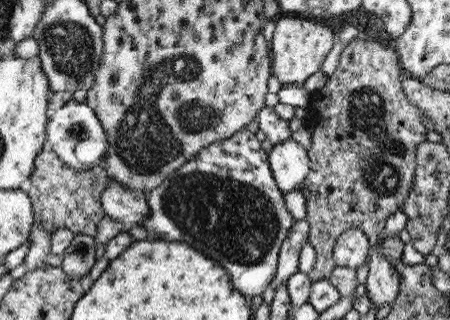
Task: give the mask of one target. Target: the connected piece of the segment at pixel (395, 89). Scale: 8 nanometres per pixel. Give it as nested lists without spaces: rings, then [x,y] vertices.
[[[351,40],[341,54],[341,60],[333,76],[329,77],[319,92],[323,94],[323,107],[315,108],[317,124],[313,128],[308,157],[310,173],[300,185],[306,200],[306,221],[310,224],[308,242],[315,249],[315,267],[308,273],[312,282],[329,279],[336,269],[335,246],[340,235],[350,228],[365,231],[371,246],[383,238],[382,231],[387,218],[402,210],[405,199],[415,186],[416,150],[425,140],[425,126],[421,111],[405,98],[401,88],[401,66],[397,54],[383,48],[379,42]]]

